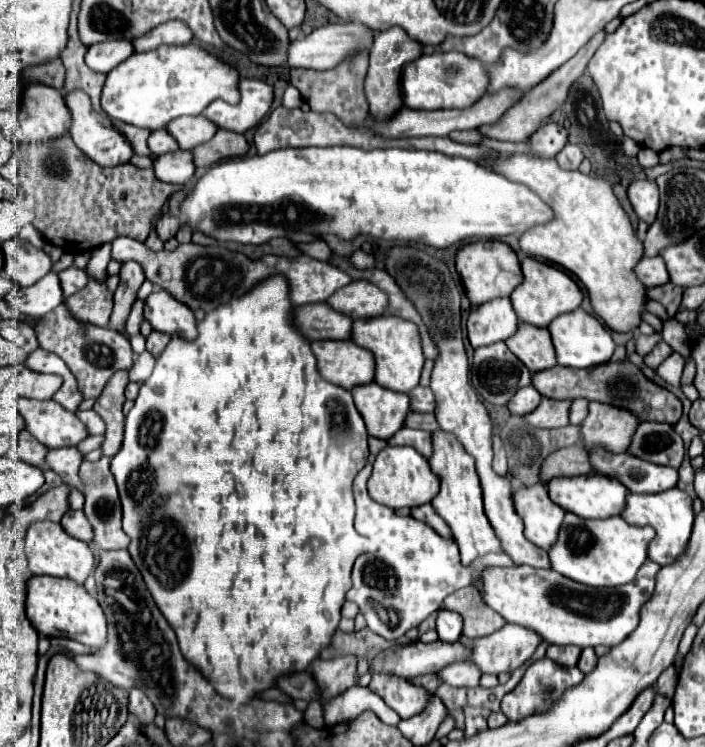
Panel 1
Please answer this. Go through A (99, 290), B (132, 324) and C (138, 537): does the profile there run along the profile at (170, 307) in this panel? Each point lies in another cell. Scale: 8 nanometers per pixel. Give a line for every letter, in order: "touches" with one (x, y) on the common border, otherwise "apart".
A: apart
B: touches (143, 310)
C: touches (186, 336)

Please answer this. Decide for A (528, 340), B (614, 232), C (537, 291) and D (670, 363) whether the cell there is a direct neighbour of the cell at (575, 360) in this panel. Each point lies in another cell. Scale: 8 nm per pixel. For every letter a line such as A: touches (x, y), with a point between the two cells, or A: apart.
A: touches (552, 345)
B: touches (602, 322)
C: touches (562, 314)
D: apart

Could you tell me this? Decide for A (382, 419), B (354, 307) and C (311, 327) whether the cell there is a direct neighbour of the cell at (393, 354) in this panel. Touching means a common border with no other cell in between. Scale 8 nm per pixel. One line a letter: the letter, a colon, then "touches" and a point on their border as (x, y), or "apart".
A: touches (389, 388)
B: touches (370, 318)
C: touches (351, 330)

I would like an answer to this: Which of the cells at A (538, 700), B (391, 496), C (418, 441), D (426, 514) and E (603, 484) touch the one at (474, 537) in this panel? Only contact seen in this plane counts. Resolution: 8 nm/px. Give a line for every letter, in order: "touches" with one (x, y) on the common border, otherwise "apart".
A: apart
B: touches (437, 477)
C: touches (432, 446)
D: touches (441, 518)
E: apart

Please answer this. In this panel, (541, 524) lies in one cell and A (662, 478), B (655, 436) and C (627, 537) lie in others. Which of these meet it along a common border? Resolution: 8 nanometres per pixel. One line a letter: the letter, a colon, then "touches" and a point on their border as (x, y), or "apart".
A: apart
B: apart
C: touches (558, 532)

